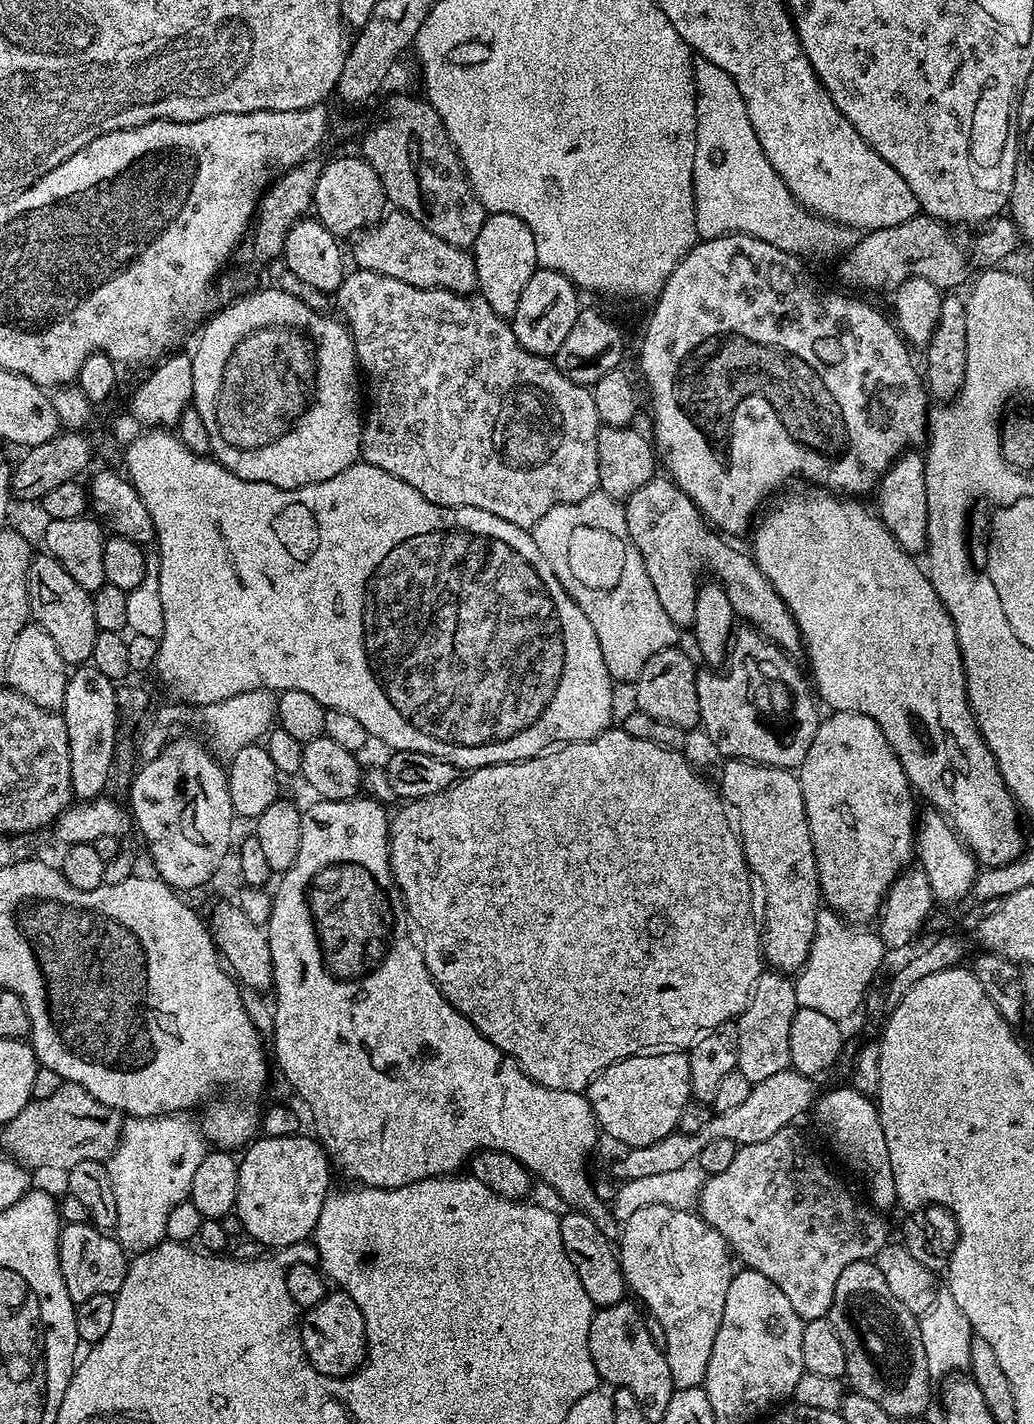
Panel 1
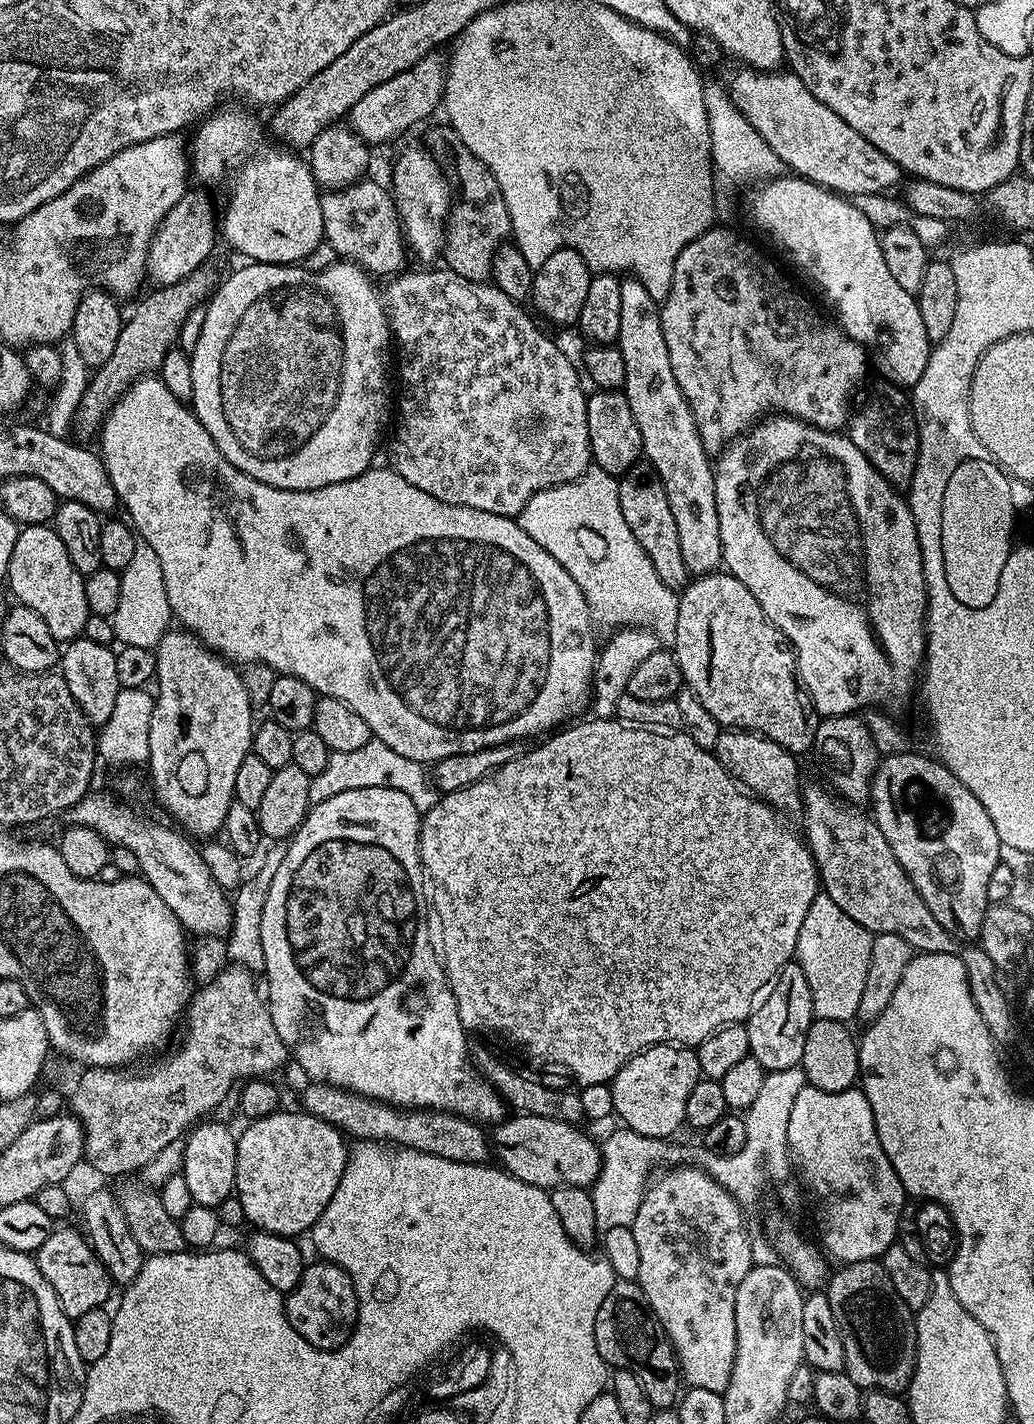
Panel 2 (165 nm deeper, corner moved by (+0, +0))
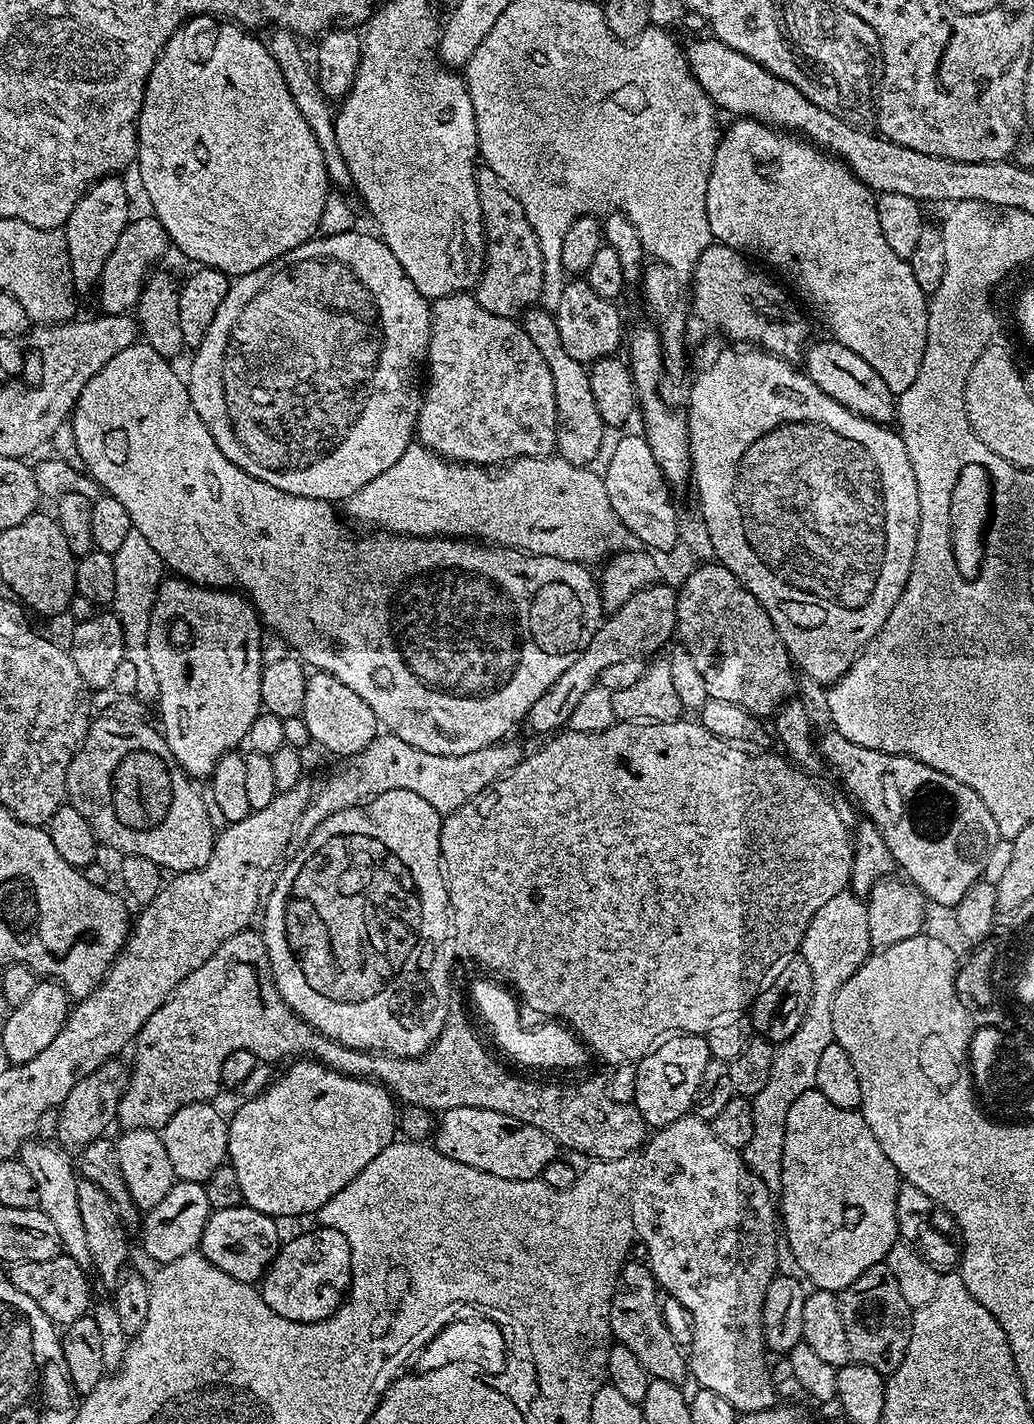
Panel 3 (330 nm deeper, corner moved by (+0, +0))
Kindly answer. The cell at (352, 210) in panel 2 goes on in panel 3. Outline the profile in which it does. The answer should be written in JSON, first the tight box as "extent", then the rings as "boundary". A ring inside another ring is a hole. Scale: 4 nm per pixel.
{"extent":[266,28,352,189],"boundary":[[[272,28],[269,33],[269,36],[266,36],[268,49],[272,51],[274,62],[278,62],[278,70],[282,70],[282,78],[286,78],[286,90],[290,90],[290,98],[294,100],[294,106],[298,106],[299,113],[306,120],[306,126],[310,126],[310,131],[314,133],[314,142],[318,142],[318,150],[322,150],[329,181],[337,189],[347,189],[351,185],[352,179],[350,170],[342,158],[342,150],[338,150],[333,105],[328,97],[322,94],[316,81],[313,65],[310,63],[309,57],[307,60],[303,50],[300,49],[301,41],[285,28]]]}

